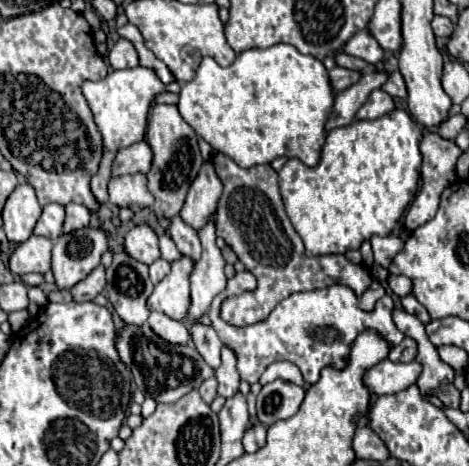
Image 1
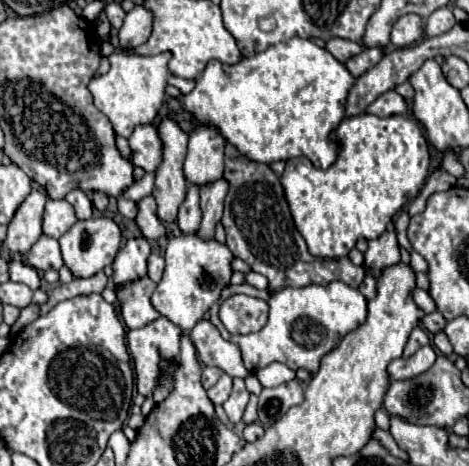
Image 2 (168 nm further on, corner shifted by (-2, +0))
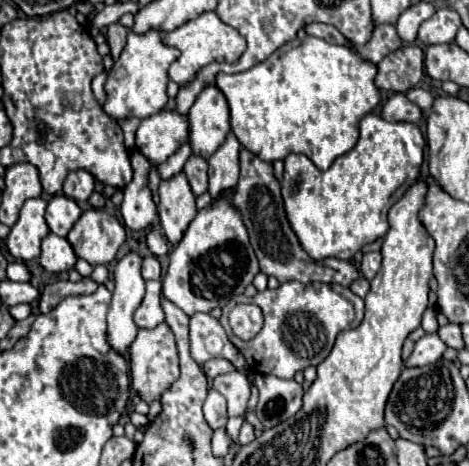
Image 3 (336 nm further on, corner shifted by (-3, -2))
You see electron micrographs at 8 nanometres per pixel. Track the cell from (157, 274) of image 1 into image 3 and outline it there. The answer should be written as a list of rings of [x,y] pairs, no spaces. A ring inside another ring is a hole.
[[[151,255],[151,257],[145,257],[141,267],[143,267],[143,269],[141,269],[143,279],[159,279],[159,277],[161,277],[161,265],[159,265],[157,257],[153,257],[153,255]]]

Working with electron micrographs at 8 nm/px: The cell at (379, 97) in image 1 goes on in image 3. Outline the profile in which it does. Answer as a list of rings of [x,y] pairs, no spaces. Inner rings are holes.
[[[393,93],[381,107],[381,115],[385,121],[409,121],[417,123],[421,119],[421,109],[411,103],[403,93]]]

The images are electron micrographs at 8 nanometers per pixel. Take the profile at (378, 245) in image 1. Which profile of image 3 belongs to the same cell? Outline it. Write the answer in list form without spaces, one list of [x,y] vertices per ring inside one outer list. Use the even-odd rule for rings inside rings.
[[[365,253],[359,271],[361,275],[365,275],[367,281],[371,281],[377,275],[379,267],[381,267],[381,253]]]

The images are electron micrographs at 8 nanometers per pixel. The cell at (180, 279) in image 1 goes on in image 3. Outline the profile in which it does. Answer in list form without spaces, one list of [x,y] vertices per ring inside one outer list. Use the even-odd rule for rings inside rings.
[[[233,189],[211,199],[211,205],[199,209],[181,243],[169,253],[169,269],[163,279],[163,295],[183,309],[189,317],[215,307],[225,307],[233,295],[241,295],[259,273],[255,251],[249,243],[247,227],[231,197]]]

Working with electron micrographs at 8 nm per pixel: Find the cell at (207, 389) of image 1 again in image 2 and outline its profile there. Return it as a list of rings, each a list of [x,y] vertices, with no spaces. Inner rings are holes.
[[[204,367],[204,371],[202,371],[204,389],[210,389],[220,379],[220,375],[222,375],[222,371],[218,367]]]

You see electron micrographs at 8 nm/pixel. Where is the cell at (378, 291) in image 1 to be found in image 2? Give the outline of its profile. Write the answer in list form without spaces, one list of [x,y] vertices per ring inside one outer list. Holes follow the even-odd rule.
[[[368,273],[366,275],[366,279],[362,281],[362,285],[360,285],[360,293],[366,297],[366,299],[374,299],[374,295],[376,295],[376,279]]]

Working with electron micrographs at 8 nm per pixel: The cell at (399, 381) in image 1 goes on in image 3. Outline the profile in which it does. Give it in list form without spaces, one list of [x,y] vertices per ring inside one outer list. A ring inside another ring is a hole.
[[[431,333],[431,335],[423,335],[417,343],[415,349],[411,353],[411,357],[407,359],[407,367],[421,367],[421,365],[429,365],[435,363],[437,359],[441,359],[443,351],[447,349],[447,345],[441,341],[439,333]]]

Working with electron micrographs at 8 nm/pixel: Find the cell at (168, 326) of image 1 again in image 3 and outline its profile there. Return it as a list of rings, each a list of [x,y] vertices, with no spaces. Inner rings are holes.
[[[161,323],[155,329],[139,329],[135,341],[129,347],[129,373],[131,373],[131,389],[145,403],[161,399],[161,395],[179,379],[177,345],[167,323]]]

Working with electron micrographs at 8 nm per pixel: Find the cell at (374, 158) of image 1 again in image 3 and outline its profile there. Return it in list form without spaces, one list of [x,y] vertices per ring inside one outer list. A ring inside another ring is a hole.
[[[369,113],[359,123],[357,145],[337,157],[327,171],[317,169],[306,155],[287,155],[281,197],[303,251],[315,261],[327,257],[349,261],[363,245],[383,237],[389,229],[389,207],[421,173],[423,149],[425,139],[415,123],[385,121],[377,113]]]

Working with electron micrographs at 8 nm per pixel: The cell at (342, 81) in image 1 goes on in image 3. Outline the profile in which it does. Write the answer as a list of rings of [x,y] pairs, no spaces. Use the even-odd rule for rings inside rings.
[[[383,23],[373,29],[373,37],[365,45],[357,47],[357,51],[363,59],[367,59],[371,63],[379,63],[387,53],[399,49],[401,45],[403,45],[403,41],[399,39],[395,25]]]

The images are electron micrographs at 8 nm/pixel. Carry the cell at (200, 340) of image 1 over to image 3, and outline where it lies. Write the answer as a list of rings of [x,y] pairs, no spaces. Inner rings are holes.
[[[195,313],[189,321],[189,345],[191,357],[203,365],[209,359],[223,357],[229,359],[235,369],[247,371],[247,363],[243,355],[235,349],[235,345],[227,339],[221,323],[209,313]]]

